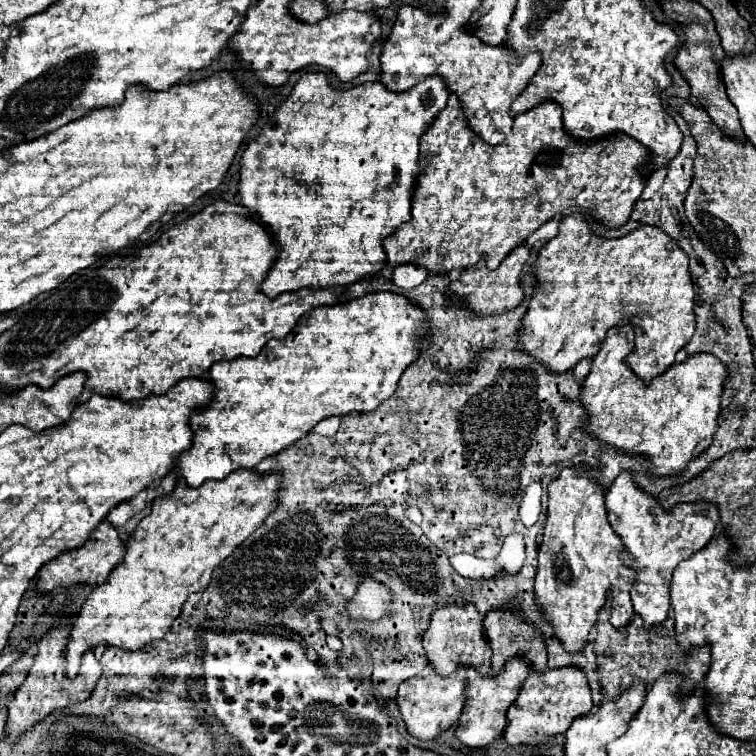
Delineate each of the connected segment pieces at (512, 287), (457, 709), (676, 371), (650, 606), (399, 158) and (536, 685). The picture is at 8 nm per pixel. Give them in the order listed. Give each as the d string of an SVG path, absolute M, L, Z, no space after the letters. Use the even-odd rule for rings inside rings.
M523 242L521 246L509 252L509 256L499 264L497 270L489 270L485 260L481 258L475 266L465 268L457 282L449 284L447 294L461 296L465 304L477 314L501 314L509 308L515 308L525 300L525 286L521 282L521 272L523 272L523 264L529 260L529 254L531 254L531 246Z
M467 666L455 668L453 674L441 676L441 674L425 674L413 680L405 680L399 686L397 692L397 704L401 710L401 718L407 724L407 730L421 738L421 740L431 740L439 736L443 730L449 726L455 726L459 720L459 714L465 706L465 670Z
M631 322L613 326L611 332L607 332L607 338L593 358L593 368L587 374L583 382L583 394L581 402L589 412L589 432L597 436L599 440L631 454L643 454L651 460L653 476L671 476L681 472L689 460L699 456L711 440L713 434L717 432L719 424L719 408L721 408L721 396L725 390L725 382L729 380L727 376L727 366L721 364L721 360L713 354L701 352L687 356L685 362L669 366L661 376L655 376L653 380L645 382L641 380L627 362L627 356L635 350L635 330L631 330Z
M623 470L609 486L605 506L611 526L627 548L627 560L633 560L629 566L637 570L637 578L631 588L633 608L647 626L659 624L669 612L669 584L673 570L681 560L691 558L717 534L719 508L707 500L697 500L665 510L661 508L657 496L651 496L639 488L639 484L633 480L633 472L629 470Z
M307 72L299 78L299 82L293 86L293 92L289 98L279 106L279 110L273 114L271 122L263 128L263 132L249 142L247 150L241 156L241 178L239 178L239 194L241 194L241 206L249 216L255 220L263 222L275 236L275 242L279 246L279 256L273 268L269 270L267 278L261 284L261 292L269 294L271 298L283 294L283 292L293 292L299 288L335 288L335 286L347 286L357 280L361 280L365 274L375 274L381 270L385 262L385 252L383 252L383 238L395 232L397 226L409 220L411 212L411 200L413 200L413 188L417 182L419 174L419 140L423 132L431 126L435 116L445 108L449 96L447 84L441 80L441 76L429 76L425 82L419 86L413 86L405 92L391 92L385 88L381 82L365 82L361 86L353 86L347 90L335 88L329 84L329 78L325 72Z
M533 666L529 668L529 676L523 684L523 692L511 704L507 712L509 726L505 728L505 740L515 744L543 744L547 738L565 732L571 726L573 716L587 714L591 710L591 688L583 668L567 666L567 668L545 668L537 672Z

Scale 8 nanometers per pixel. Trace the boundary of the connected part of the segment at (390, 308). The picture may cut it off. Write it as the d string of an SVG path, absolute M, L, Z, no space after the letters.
M373 292L335 306L313 308L295 324L287 338L269 340L259 356L243 356L211 366L209 378L213 380L215 396L203 412L191 418L195 434L193 446L181 454L175 472L185 478L187 486L201 486L205 480L221 480L235 468L253 468L263 458L293 446L323 418L375 410L383 400L395 394L401 374L427 346L429 330L427 312L409 298L393 292Z

